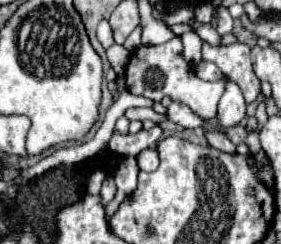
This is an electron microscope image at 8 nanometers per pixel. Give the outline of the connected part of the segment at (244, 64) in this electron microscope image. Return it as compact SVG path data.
M238 42L232 46L220 46L220 48L204 44L202 58L214 62L226 78L236 82L248 104L258 100L258 96L262 92L260 80L258 80L258 76L254 76L254 70L250 64L250 48L246 44Z

